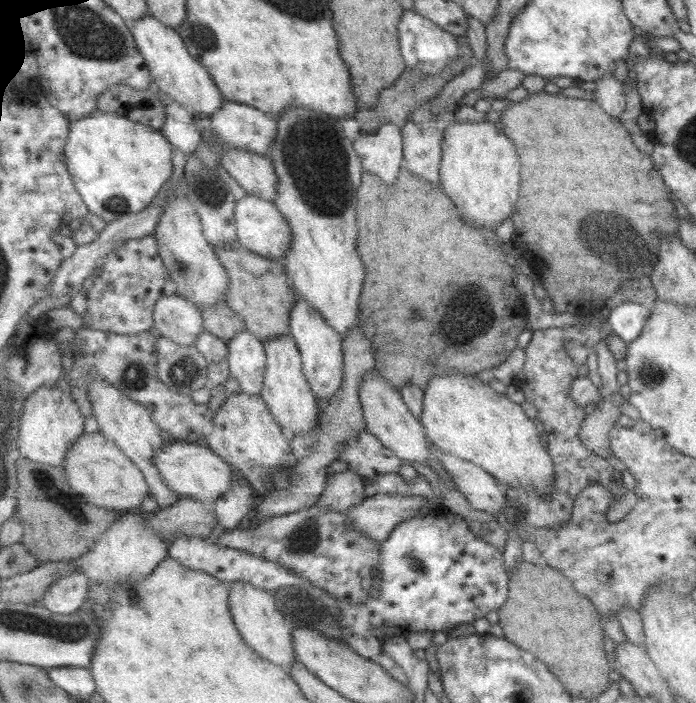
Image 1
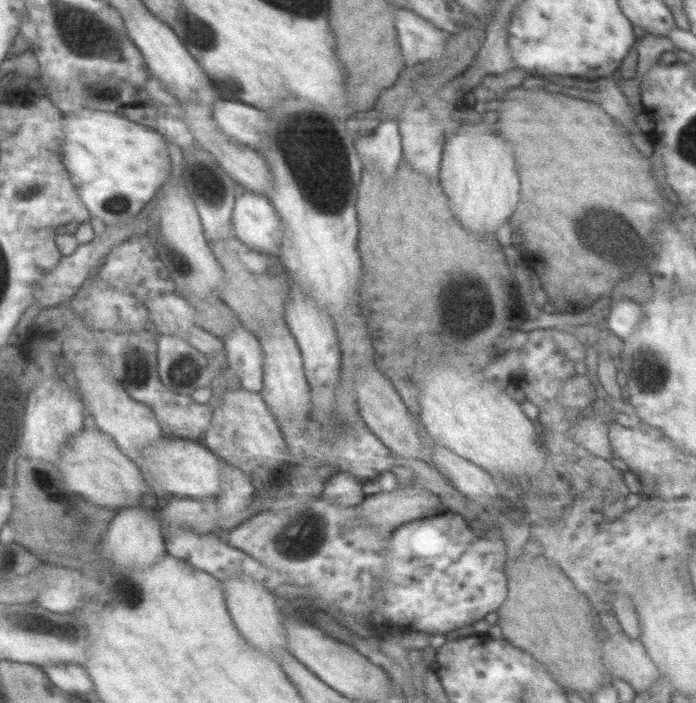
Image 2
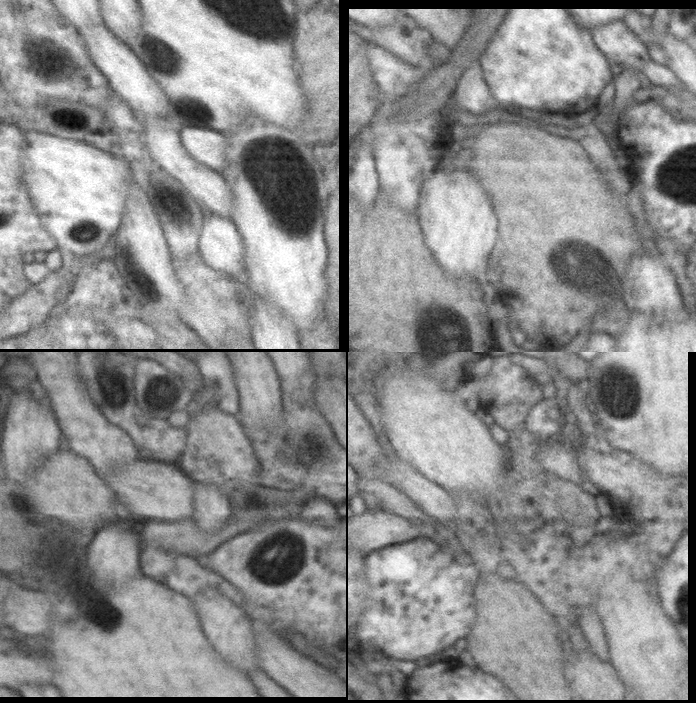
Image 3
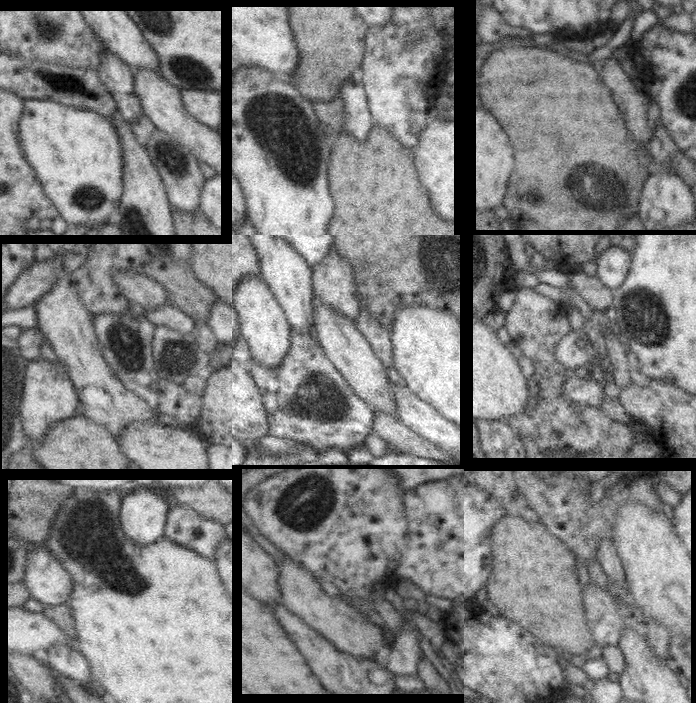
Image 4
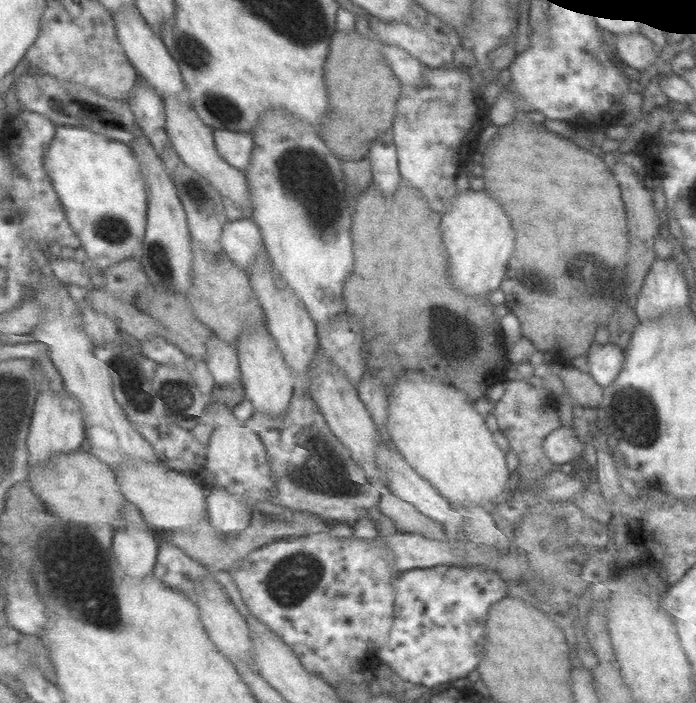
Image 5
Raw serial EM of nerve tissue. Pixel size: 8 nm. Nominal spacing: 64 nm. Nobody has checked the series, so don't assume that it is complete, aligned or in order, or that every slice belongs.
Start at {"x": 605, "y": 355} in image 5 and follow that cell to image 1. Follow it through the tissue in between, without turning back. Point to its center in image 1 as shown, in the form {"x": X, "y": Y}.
{"x": 626, "y": 320}

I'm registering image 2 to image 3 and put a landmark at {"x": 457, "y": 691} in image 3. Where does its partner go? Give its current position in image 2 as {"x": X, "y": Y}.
{"x": 486, "y": 666}

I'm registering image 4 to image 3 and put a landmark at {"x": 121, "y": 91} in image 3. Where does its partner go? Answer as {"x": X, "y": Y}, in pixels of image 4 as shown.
{"x": 121, "y": 56}

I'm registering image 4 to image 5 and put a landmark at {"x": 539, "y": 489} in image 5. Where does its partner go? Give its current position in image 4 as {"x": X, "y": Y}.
{"x": 556, "y": 396}

